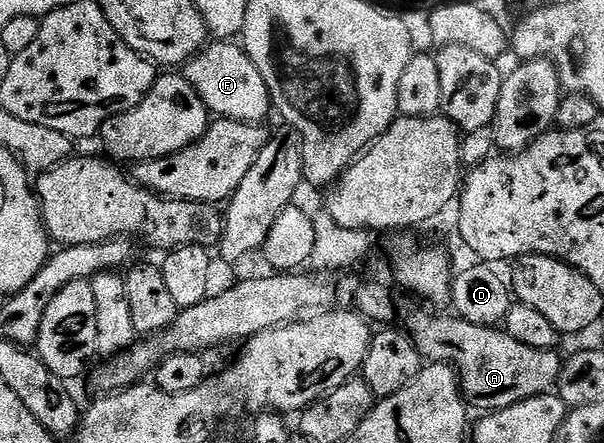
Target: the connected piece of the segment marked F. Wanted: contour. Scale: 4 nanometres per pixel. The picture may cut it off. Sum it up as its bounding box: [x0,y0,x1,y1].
[184,40,272,124]

